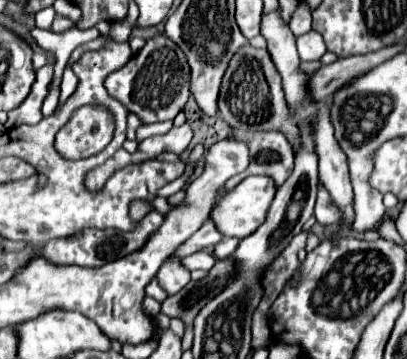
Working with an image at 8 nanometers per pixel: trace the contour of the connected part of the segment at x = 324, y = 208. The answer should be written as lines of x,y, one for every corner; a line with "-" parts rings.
318,190
318,200
316,200
316,210
314,216
320,224
336,224
340,222
340,214
338,208
330,202
330,196
326,194
326,190

